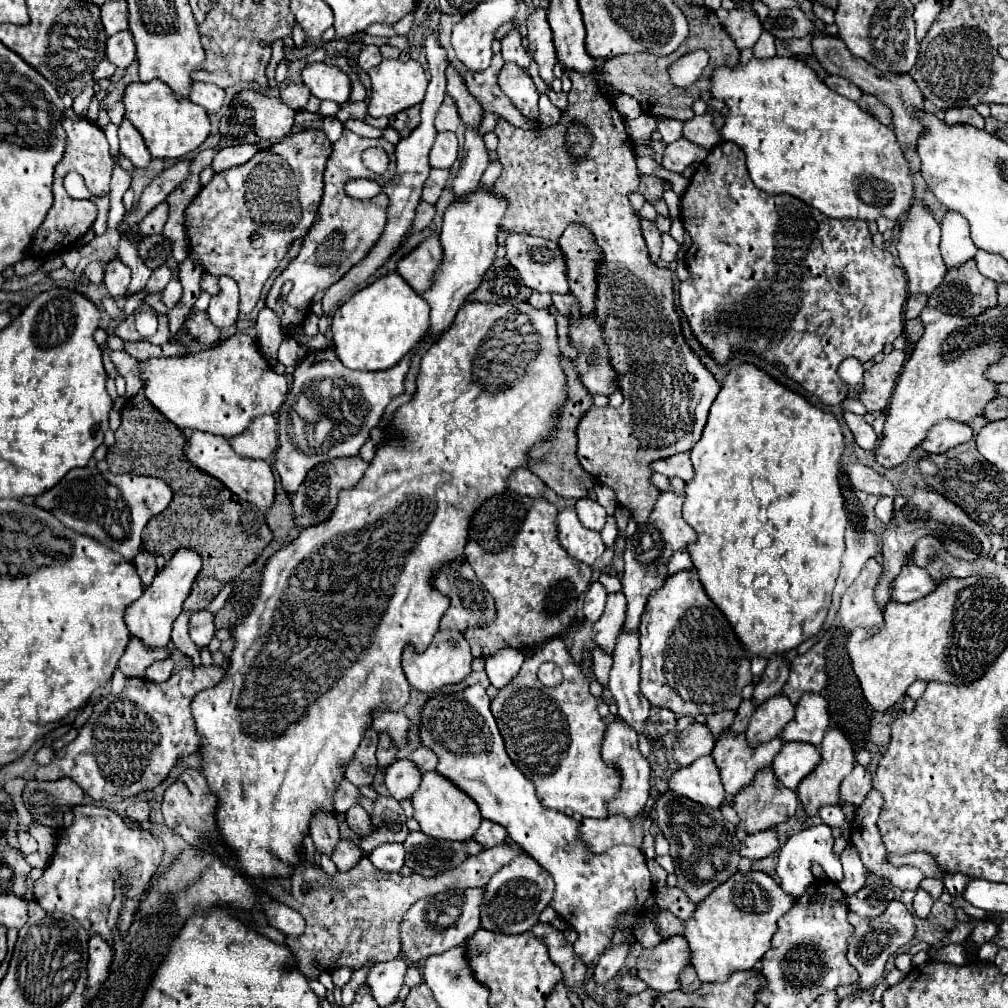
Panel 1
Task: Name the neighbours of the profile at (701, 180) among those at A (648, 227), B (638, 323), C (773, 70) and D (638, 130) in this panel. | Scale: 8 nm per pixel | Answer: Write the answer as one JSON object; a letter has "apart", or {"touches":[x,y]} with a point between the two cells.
{"A":"apart","B":{"touches":[677,291]},"C":{"touches":[785,192]},"D":"apart"}

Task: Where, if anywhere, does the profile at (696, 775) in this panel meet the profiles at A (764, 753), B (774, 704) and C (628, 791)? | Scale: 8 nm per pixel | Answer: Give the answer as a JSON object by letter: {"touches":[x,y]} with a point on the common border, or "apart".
{"A":{"touches":[720,776]},"B":"apart","C":"apart"}

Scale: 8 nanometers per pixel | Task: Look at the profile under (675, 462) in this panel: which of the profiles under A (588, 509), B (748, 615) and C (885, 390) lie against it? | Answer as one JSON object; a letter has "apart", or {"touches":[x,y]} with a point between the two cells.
{"A":"apart","B":{"touches":[693,467]},"C":"apart"}

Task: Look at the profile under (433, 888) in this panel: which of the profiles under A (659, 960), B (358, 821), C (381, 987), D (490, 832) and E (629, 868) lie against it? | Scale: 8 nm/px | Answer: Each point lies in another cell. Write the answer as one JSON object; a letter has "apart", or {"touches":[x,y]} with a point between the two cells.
{"A":"apart","B":"apart","C":{"touches":[388,960]},"D":{"touches":[496,845]},"E":{"touches":[516,844]}}

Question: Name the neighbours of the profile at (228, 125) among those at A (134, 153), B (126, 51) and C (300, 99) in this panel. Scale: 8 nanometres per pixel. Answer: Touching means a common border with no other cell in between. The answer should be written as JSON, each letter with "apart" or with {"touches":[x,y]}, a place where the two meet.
{"A":"apart","B":"apart","C":{"touches":[287,105]}}

